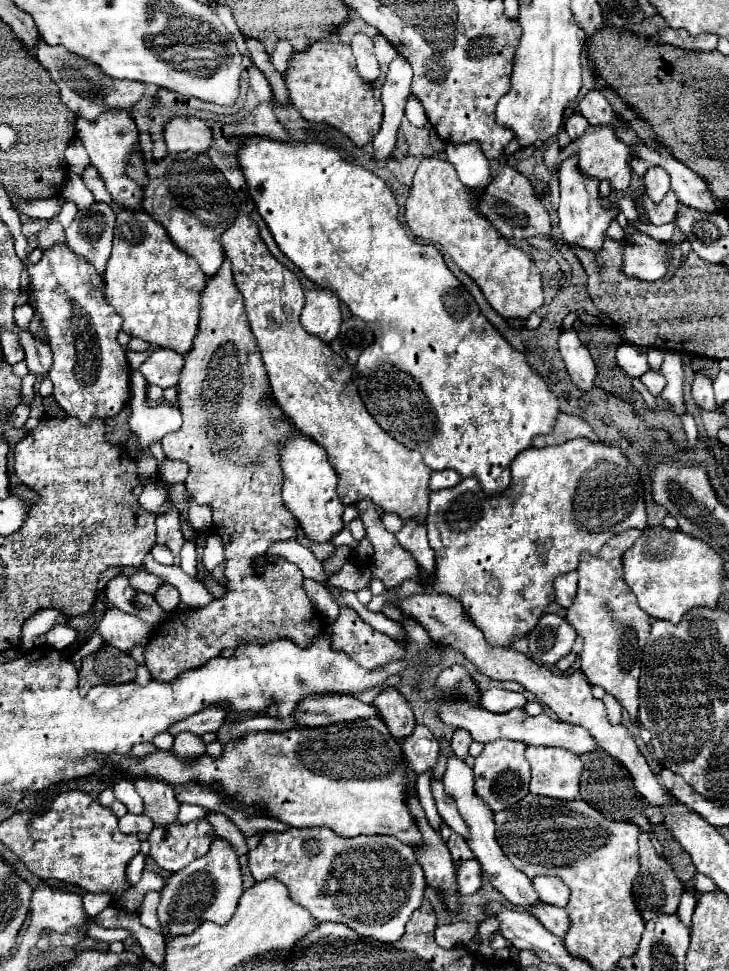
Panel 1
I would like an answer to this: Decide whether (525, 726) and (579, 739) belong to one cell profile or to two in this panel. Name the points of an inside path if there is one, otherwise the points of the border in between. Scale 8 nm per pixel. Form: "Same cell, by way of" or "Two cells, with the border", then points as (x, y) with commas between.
Same cell, by way of (552, 734)

